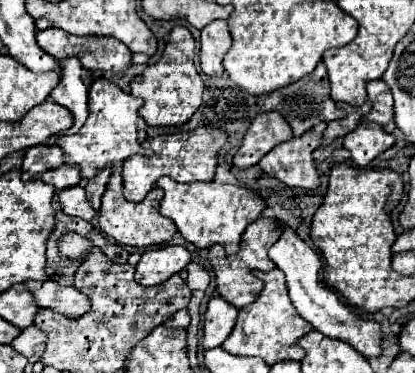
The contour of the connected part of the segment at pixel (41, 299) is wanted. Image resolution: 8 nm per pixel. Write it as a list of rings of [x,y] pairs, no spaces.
[[[30,281],[26,283],[28,291],[36,297],[36,303],[44,309],[52,309],[68,319],[78,319],[90,309],[90,299],[84,293],[78,293],[74,287],[64,287],[56,281]]]

